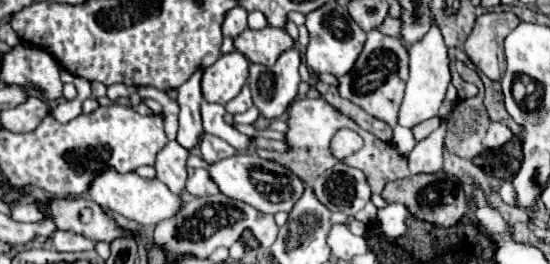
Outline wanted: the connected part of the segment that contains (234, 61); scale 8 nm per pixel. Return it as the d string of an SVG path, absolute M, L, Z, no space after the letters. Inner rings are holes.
M240 52L222 54L212 66L208 66L202 74L202 96L206 102L226 104L248 80L250 60Z

